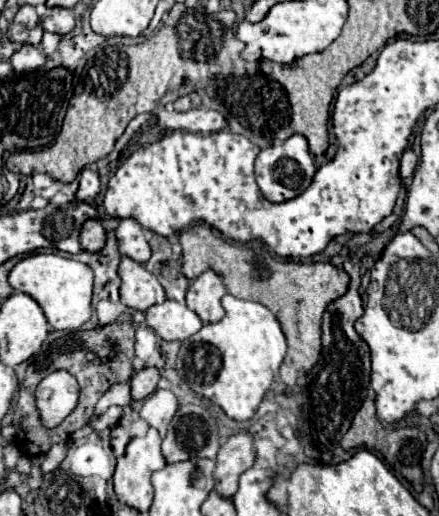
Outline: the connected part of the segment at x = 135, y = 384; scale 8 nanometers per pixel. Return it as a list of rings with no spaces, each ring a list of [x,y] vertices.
[[[143,368],[131,376],[131,398],[145,400],[157,390],[159,370],[157,368]]]

